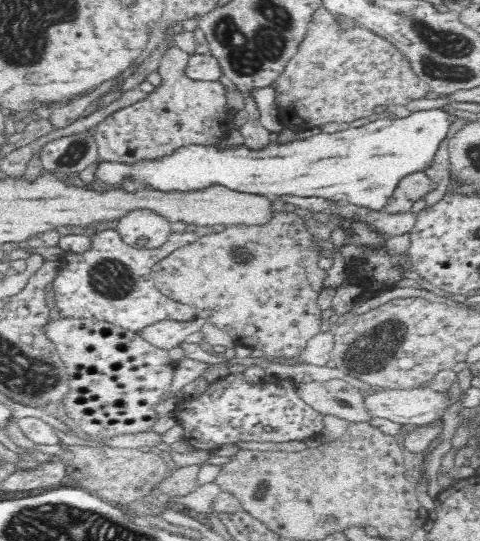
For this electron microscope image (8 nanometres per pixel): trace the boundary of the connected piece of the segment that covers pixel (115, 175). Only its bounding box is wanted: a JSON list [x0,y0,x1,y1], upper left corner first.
[96,109,453,210]

